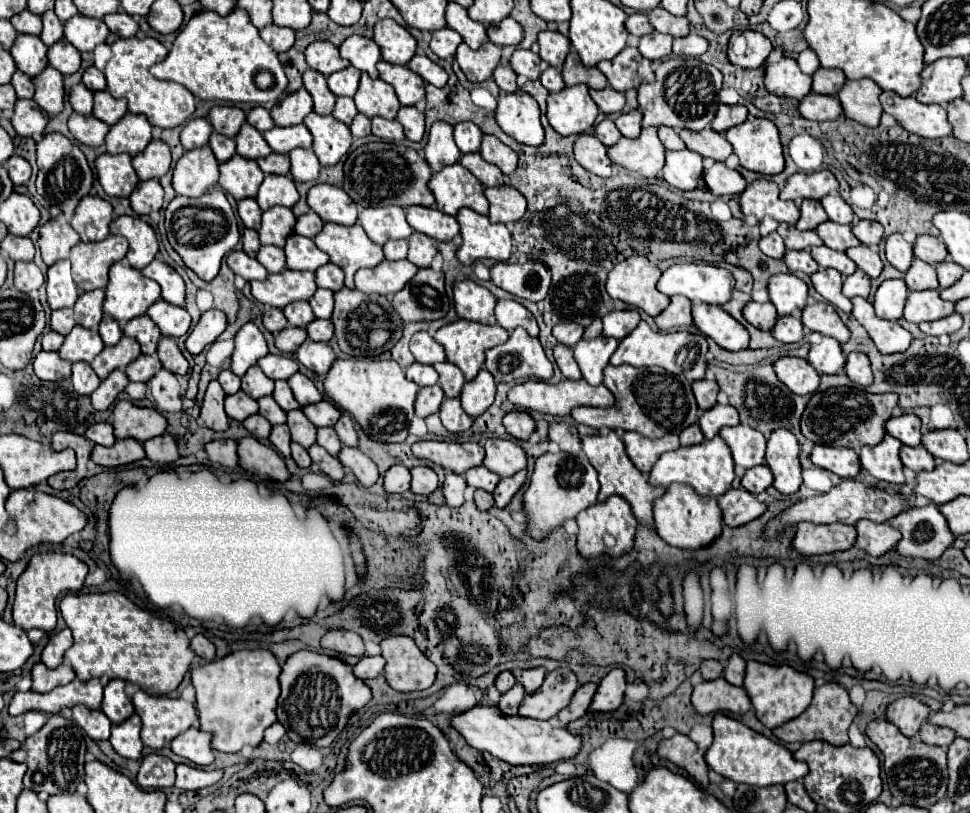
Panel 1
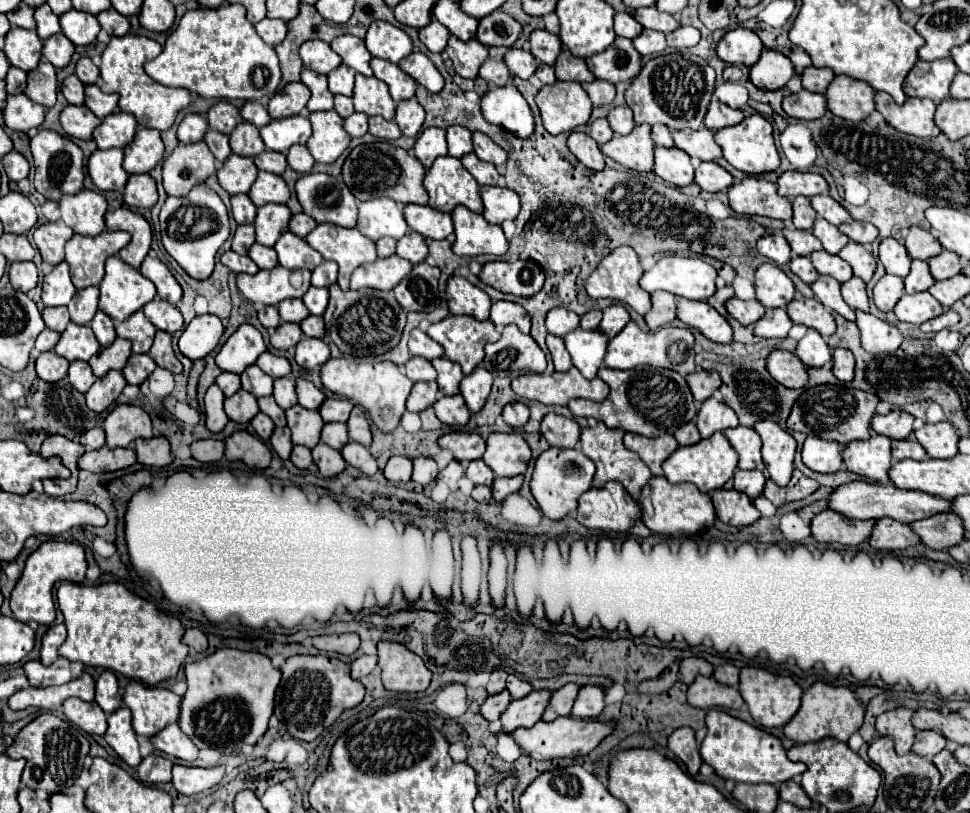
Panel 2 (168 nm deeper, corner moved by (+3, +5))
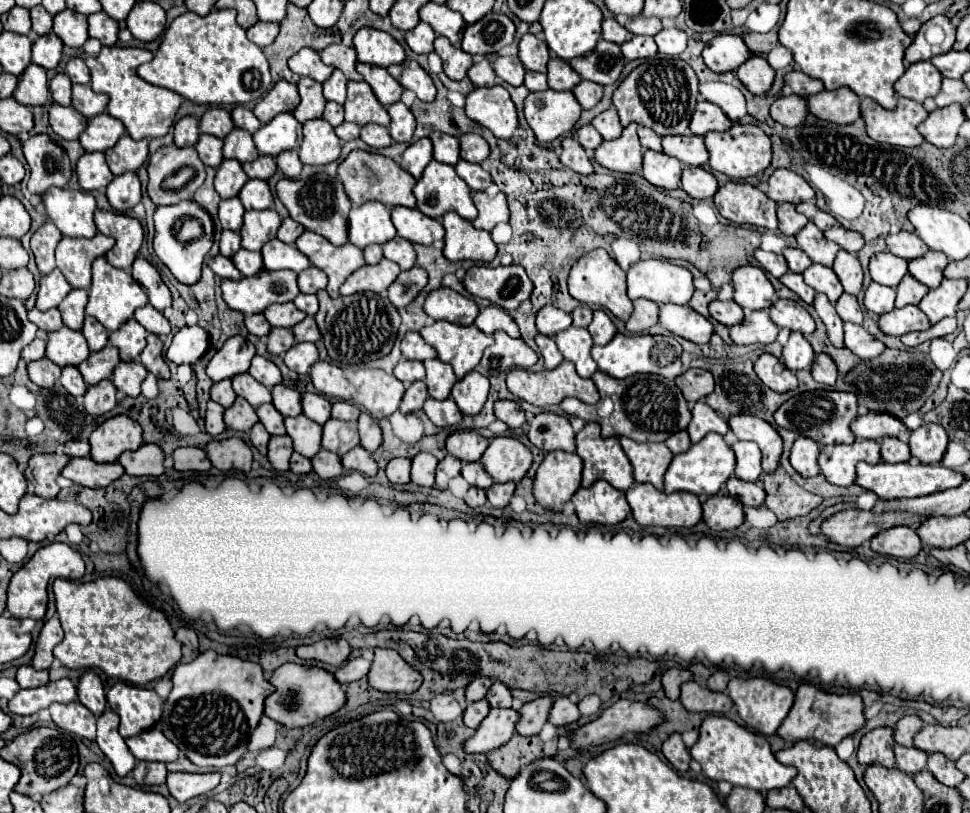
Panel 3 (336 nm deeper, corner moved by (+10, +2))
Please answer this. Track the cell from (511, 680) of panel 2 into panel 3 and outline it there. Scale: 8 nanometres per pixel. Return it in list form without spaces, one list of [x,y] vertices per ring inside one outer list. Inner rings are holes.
[[[494,682],[492,688],[486,694],[492,708],[510,708],[512,706],[512,694],[510,688],[506,688],[502,682]]]

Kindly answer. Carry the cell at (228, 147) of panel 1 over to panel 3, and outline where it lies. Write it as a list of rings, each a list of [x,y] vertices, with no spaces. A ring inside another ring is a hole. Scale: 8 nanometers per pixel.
[[[202,134],[198,144],[196,144],[196,150],[200,154],[200,160],[206,164],[206,166],[212,166],[212,168],[218,168],[224,160],[222,156],[222,140],[216,138],[216,136],[208,136],[208,134]]]

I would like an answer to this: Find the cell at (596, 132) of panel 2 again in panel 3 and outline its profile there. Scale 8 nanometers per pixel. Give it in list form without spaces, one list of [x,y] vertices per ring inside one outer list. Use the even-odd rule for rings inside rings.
[[[586,124],[586,126],[578,128],[576,136],[578,136],[578,142],[580,142],[586,150],[594,150],[594,148],[598,148],[598,146],[602,144],[602,136],[600,136],[600,132],[598,132],[592,124]]]

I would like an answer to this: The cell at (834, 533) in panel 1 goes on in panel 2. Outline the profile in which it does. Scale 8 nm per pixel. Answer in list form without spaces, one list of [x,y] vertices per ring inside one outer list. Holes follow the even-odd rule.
[[[823,511],[815,515],[811,523],[811,533],[819,543],[843,543],[843,545],[861,545],[871,537],[875,521],[851,521],[837,511]]]

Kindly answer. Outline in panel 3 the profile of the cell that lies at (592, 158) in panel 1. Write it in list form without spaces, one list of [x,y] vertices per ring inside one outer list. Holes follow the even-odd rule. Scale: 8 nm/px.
[[[572,136],[562,140],[562,154],[560,154],[560,162],[568,168],[572,168],[578,174],[592,174],[592,162],[588,160],[584,148],[580,146],[580,142]]]

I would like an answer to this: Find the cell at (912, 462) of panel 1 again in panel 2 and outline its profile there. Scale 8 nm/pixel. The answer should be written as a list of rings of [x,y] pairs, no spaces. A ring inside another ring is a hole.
[[[903,439],[903,441],[893,441],[893,445],[891,445],[891,449],[893,449],[893,457],[897,459],[897,461],[901,461],[901,459],[925,459],[927,455],[925,455],[925,449],[915,441],[915,439]]]

